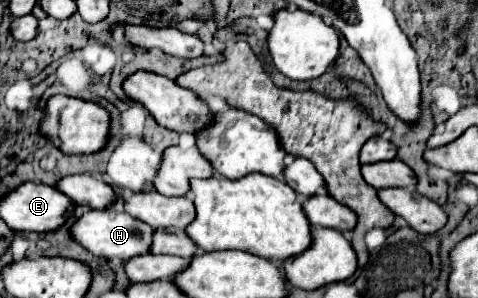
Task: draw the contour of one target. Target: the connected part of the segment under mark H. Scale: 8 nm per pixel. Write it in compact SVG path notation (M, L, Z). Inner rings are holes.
M104 209L104 211L88 211L84 213L78 223L72 227L72 237L90 253L98 257L118 257L118 259L132 259L144 253L150 253L150 239L152 239L154 229L146 225L144 221L122 213L114 209Z

